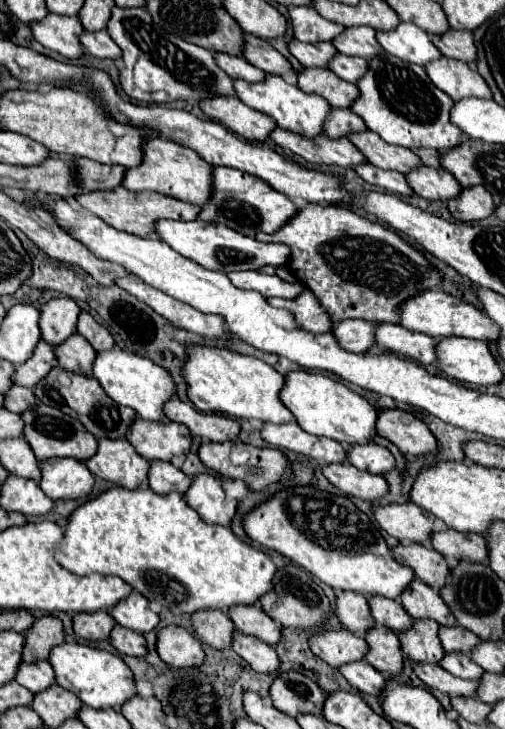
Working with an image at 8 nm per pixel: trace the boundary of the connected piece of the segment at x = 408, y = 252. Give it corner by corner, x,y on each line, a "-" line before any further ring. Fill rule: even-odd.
308,205
292,217
282,229
278,229
272,235
258,233
258,241
262,243
286,243
292,249
292,259
288,263
288,269
296,273
300,283
316,293
320,303
332,313
332,321
344,321
344,319
366,319
366,321
382,321
382,323
400,323
400,315
396,309
408,301
410,297
416,297
418,293
424,293
428,289
436,289
440,281
444,279
444,273
436,269
422,251
414,249
406,239
402,239
396,231
374,223
366,217
360,217
352,209
346,207
320,207
320,205

